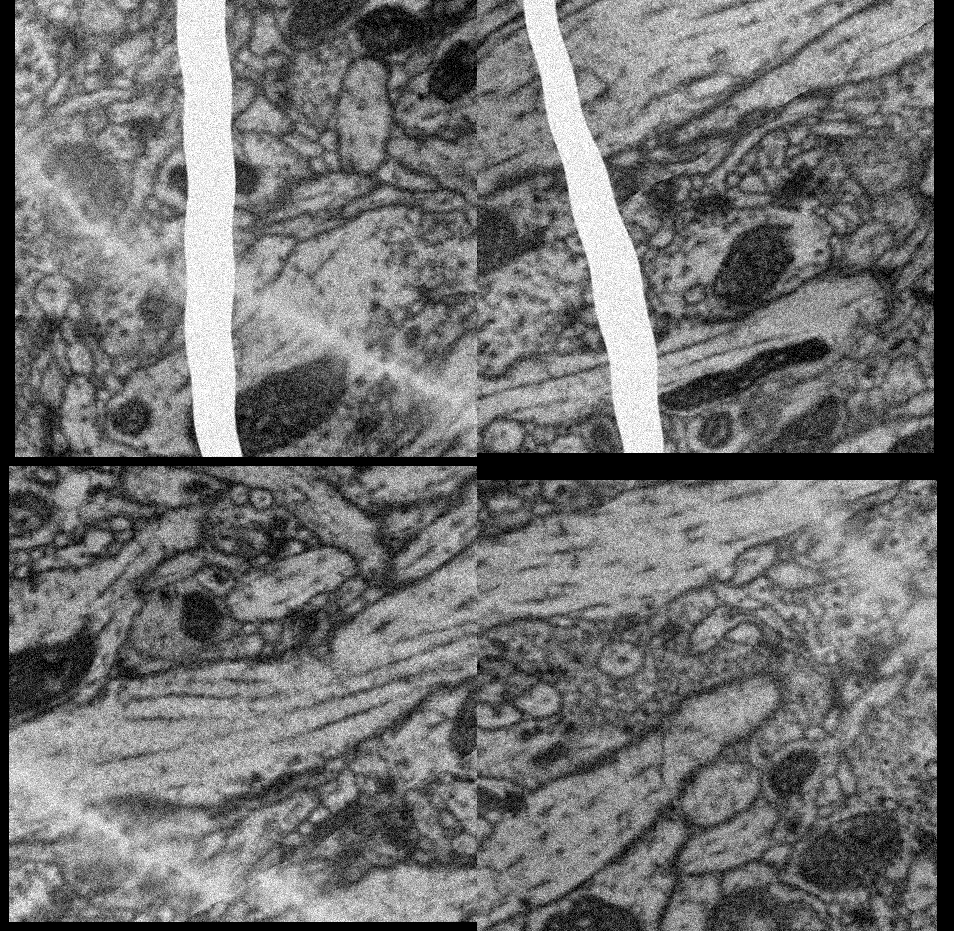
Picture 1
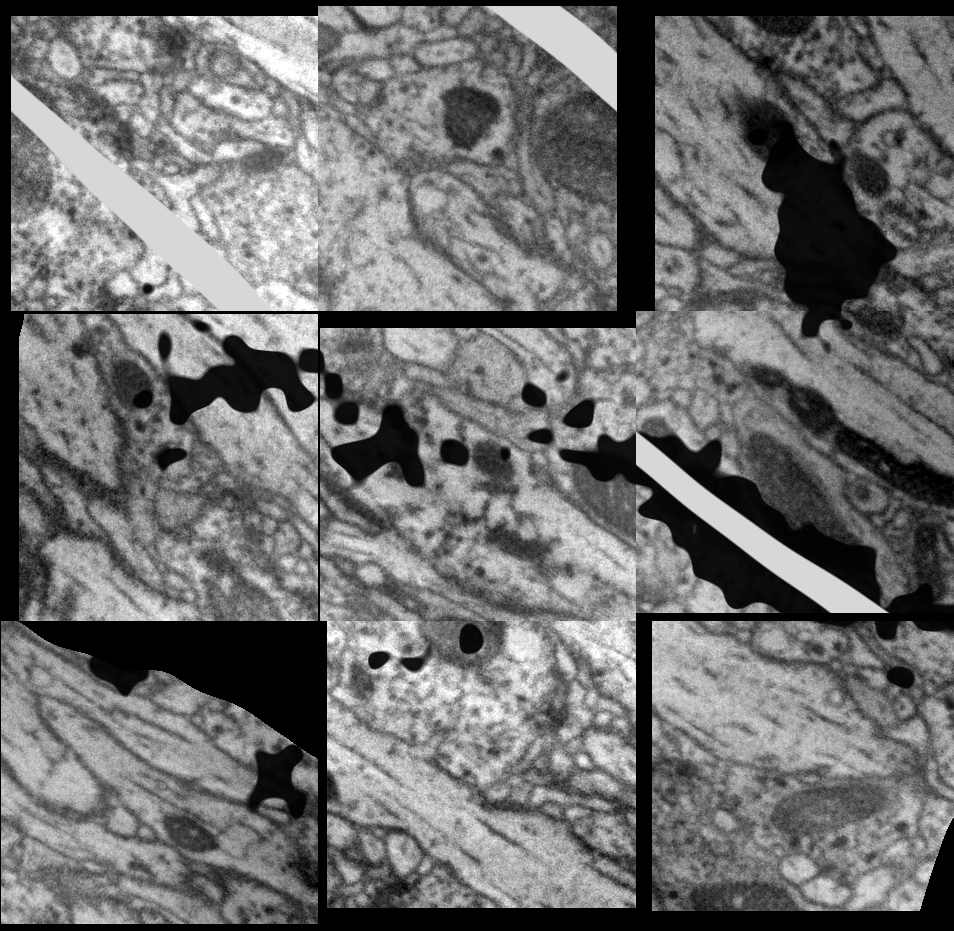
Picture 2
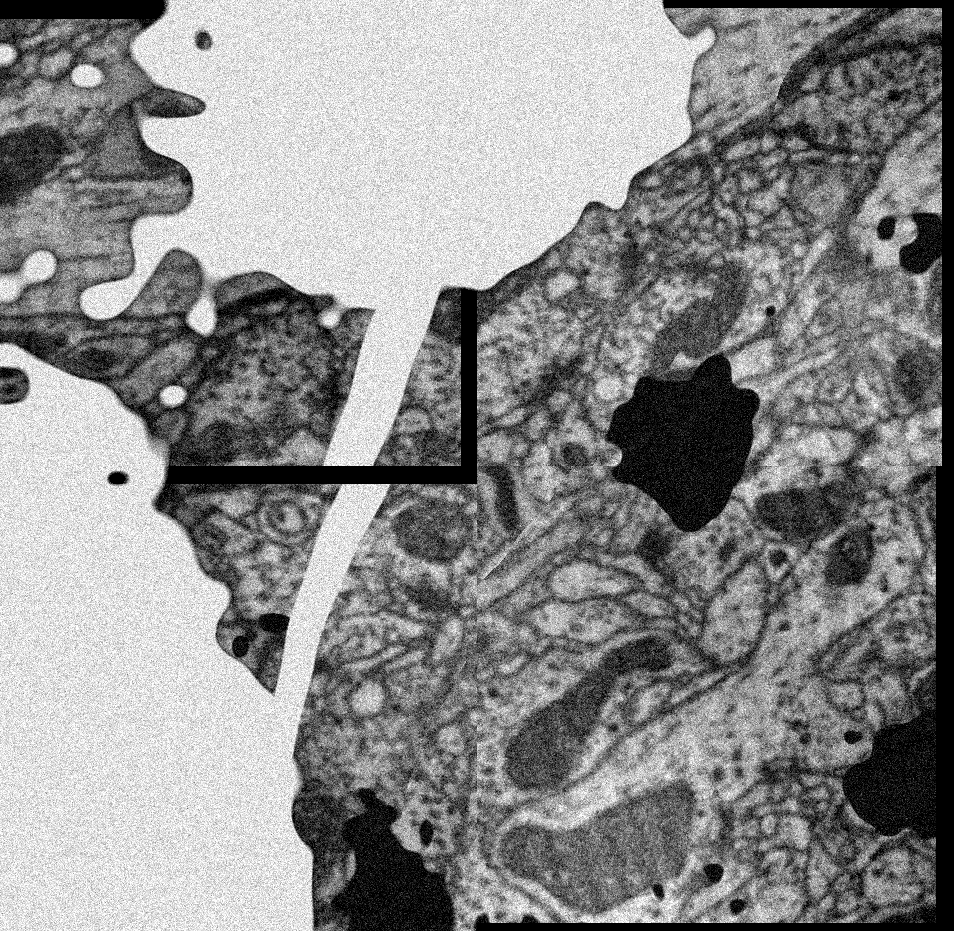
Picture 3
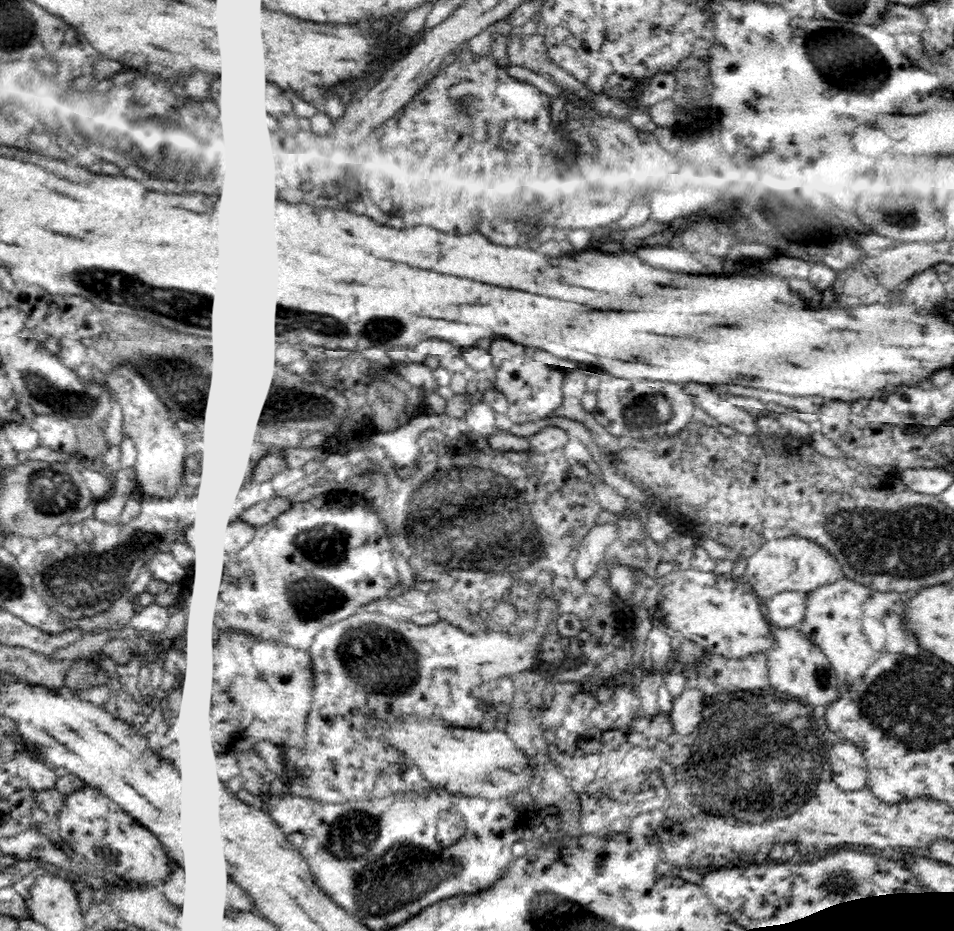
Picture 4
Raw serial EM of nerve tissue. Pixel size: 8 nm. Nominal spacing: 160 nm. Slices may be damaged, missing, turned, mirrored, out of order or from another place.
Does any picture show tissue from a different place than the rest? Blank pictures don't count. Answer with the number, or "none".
none

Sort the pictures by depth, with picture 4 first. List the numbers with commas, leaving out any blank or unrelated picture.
4, 2, 1, 3

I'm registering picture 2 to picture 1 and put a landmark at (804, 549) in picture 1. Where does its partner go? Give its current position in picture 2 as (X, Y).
(250, 70)

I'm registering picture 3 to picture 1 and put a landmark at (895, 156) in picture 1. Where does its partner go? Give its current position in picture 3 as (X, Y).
(850, 188)

